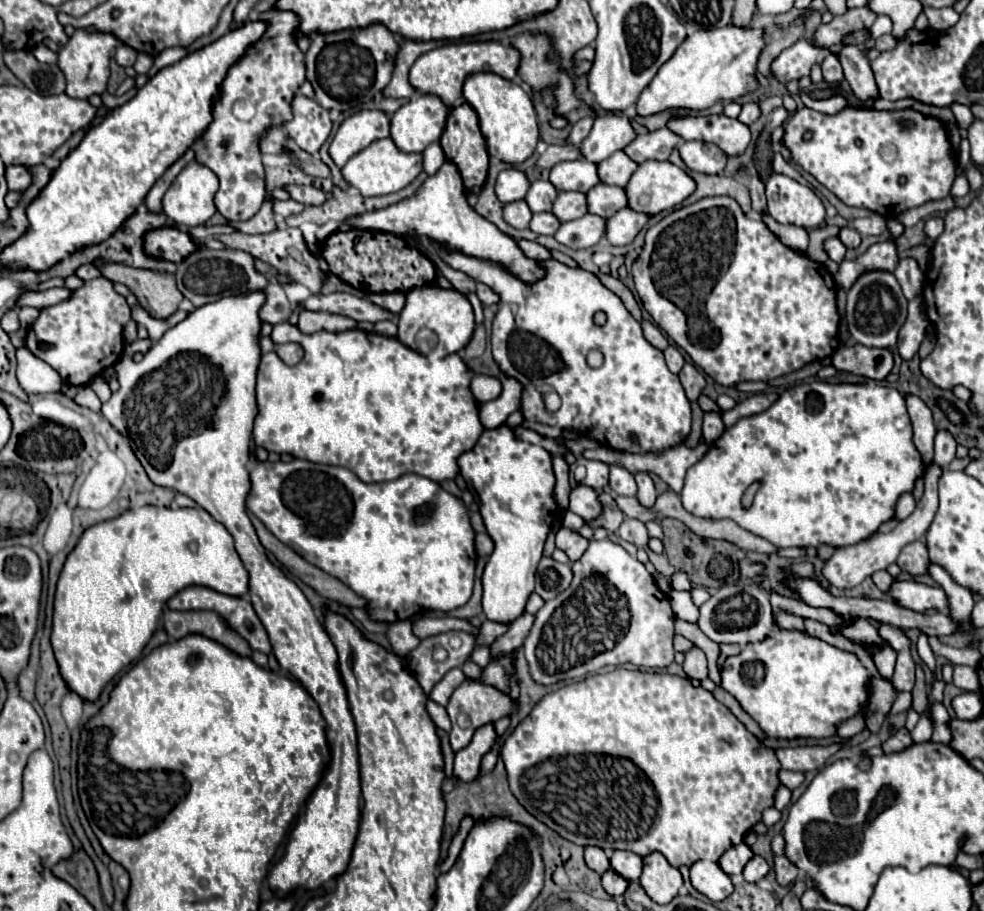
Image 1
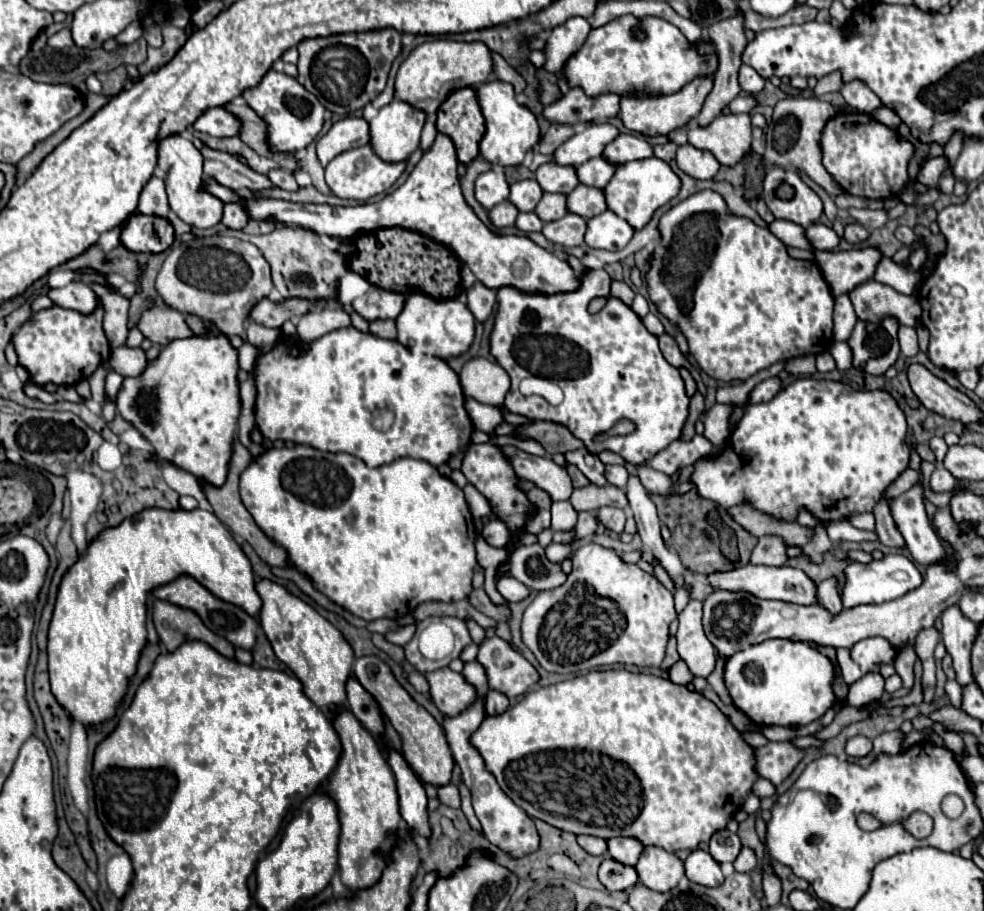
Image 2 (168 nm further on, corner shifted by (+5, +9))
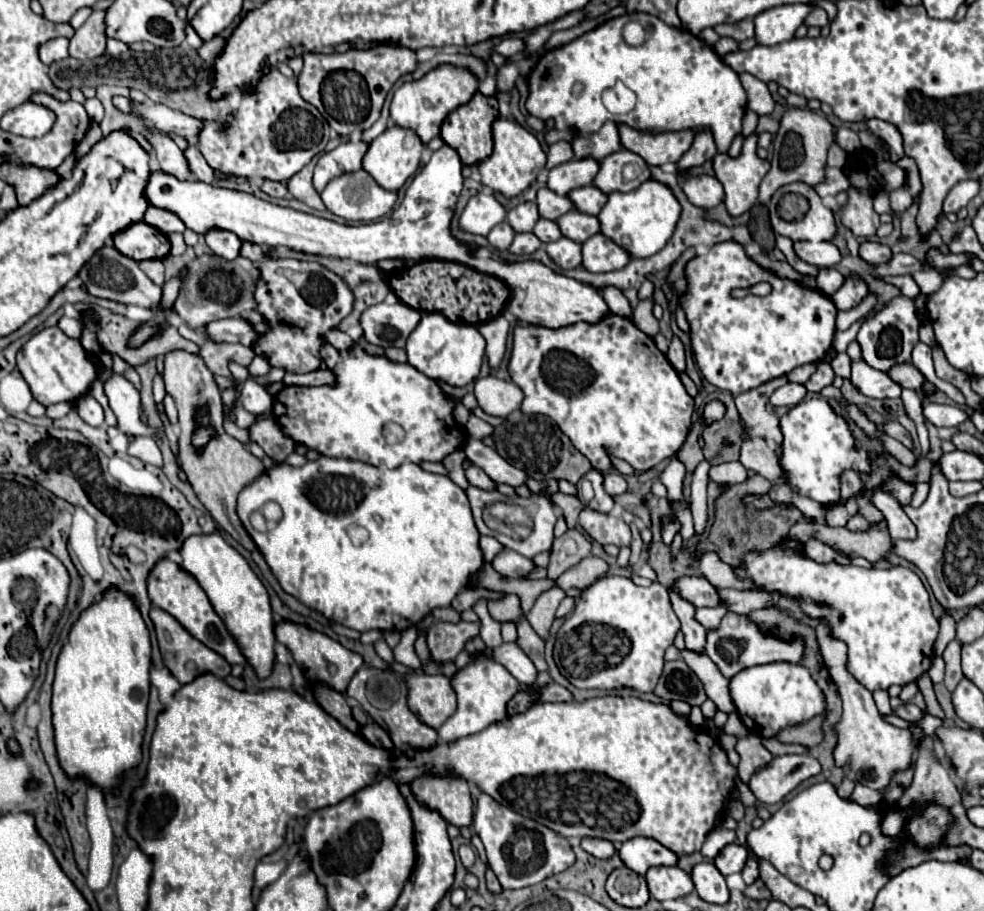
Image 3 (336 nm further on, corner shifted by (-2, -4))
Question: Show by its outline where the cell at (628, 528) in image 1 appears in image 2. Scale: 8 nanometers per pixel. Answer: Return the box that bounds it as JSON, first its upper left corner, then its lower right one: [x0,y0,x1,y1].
[596,506,626,534]

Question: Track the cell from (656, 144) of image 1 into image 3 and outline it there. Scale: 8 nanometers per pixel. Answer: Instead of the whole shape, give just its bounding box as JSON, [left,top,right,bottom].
[595,149,651,191]

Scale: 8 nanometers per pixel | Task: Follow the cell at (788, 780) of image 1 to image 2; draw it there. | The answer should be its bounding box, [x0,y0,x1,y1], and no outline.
[754,740,804,786]

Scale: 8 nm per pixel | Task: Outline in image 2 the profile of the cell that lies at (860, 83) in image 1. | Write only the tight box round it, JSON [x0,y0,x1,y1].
[840,80,882,116]

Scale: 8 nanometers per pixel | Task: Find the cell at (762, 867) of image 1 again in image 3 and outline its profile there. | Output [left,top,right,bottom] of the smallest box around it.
[741,859,759,885]

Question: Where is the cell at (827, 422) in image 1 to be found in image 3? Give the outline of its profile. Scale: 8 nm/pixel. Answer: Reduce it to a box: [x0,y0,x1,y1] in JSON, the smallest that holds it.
[779,399,871,507]

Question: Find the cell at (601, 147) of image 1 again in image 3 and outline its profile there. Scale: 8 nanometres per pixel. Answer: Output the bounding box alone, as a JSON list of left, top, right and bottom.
[547,157,599,193]

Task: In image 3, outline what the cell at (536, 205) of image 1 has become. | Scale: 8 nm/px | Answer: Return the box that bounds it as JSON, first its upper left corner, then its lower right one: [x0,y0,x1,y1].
[507,201,539,233]

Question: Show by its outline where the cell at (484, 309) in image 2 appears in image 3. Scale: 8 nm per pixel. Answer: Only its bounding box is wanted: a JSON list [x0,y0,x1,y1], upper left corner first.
[479,315,509,367]

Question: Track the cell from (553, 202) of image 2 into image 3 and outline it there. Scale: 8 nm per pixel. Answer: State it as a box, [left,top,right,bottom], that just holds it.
[533,219,563,243]

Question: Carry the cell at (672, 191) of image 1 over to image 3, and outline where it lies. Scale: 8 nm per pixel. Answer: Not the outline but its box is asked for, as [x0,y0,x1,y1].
[597,179,681,257]

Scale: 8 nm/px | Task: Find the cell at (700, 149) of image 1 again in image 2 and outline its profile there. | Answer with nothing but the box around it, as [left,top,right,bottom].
[676,144,720,180]

